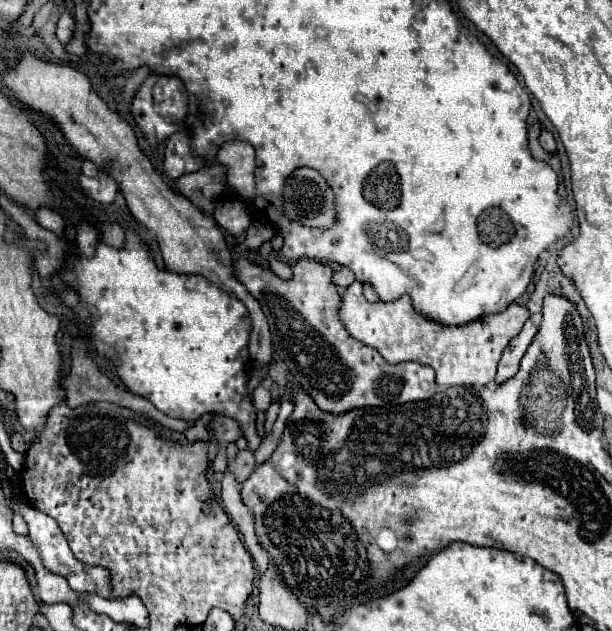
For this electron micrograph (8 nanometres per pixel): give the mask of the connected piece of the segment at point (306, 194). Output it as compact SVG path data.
M299 167L285 181L283 213L301 225L329 229L337 221L335 193L319 171Z

